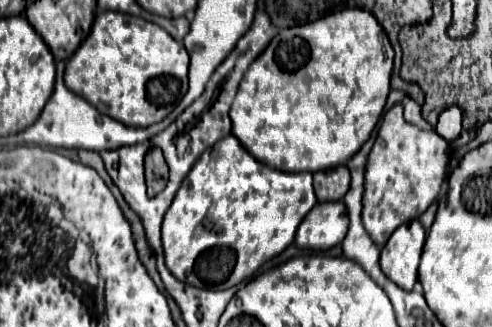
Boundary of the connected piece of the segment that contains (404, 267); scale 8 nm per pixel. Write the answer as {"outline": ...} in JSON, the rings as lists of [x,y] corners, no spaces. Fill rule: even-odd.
{"outline":[[[418,219],[410,221],[410,223],[404,223],[400,225],[392,237],[388,239],[386,245],[382,245],[382,253],[380,253],[380,267],[384,271],[384,275],[394,281],[398,287],[410,291],[416,283],[416,277],[418,277],[418,261],[420,261],[420,255],[422,255],[422,247],[424,247],[424,227]]]}

